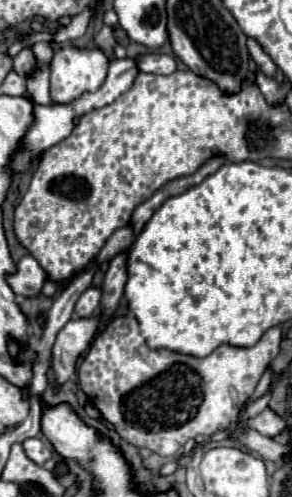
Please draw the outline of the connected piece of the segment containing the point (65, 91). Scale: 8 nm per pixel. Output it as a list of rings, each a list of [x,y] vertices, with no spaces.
[[[62,48],[50,62],[50,94],[56,102],[72,102],[104,84],[110,60],[98,48]]]

